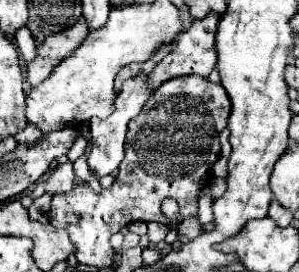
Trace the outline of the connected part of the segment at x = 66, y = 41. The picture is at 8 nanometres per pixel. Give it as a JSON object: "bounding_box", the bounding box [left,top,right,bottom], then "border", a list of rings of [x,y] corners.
{"bounding_box":[28,18,88,86],"border":[[[80,18],[74,26],[56,32],[52,36],[46,36],[44,42],[36,48],[36,58],[28,62],[28,82],[30,86],[38,86],[42,80],[46,80],[46,74],[52,72],[54,64],[70,56],[70,52],[82,44],[82,40],[88,36],[88,22]]]}

